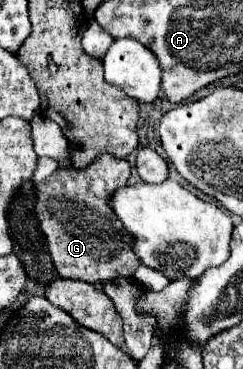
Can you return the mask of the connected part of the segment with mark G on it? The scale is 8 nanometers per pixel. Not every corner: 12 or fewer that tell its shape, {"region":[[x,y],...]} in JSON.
{"region":[[105,153],[35,183],[59,277],[133,277],[109,207],[131,167]]}

